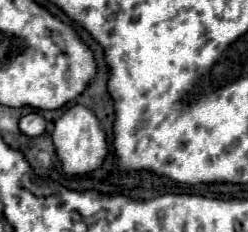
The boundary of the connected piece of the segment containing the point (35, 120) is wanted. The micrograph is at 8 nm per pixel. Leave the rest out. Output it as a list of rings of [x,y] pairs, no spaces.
[[[33,112],[33,114],[27,114],[21,118],[19,128],[29,137],[37,137],[45,132],[46,121],[41,114]]]

